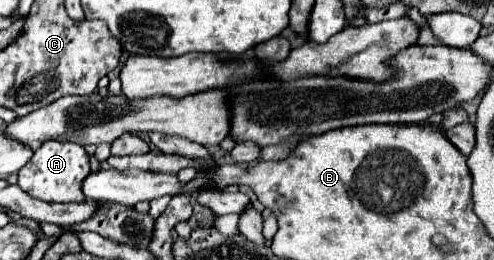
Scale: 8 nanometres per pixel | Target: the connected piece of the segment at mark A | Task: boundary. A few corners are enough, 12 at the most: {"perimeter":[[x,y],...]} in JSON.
{"perimeter":[[44,142],[18,186],[44,202],[84,202],[88,154]]}

